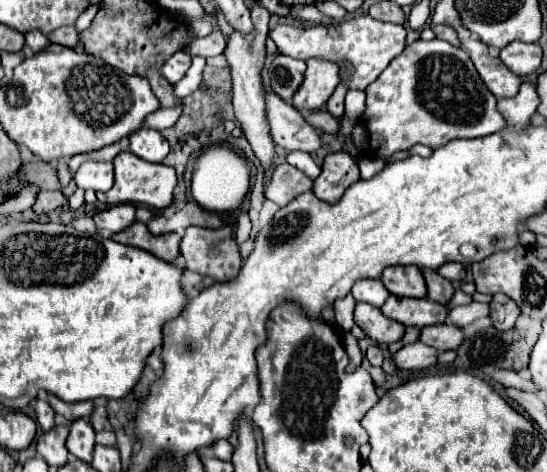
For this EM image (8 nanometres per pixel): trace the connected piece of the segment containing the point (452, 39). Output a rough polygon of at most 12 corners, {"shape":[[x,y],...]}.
{"shape":[[437,26],[439,40],[461,46],[455,28]]}

